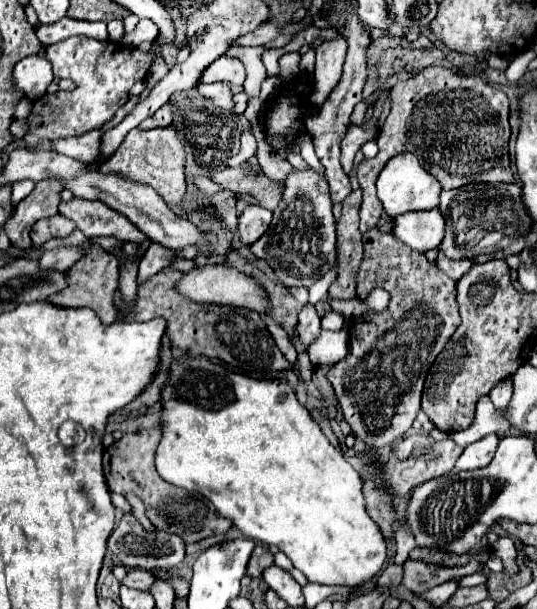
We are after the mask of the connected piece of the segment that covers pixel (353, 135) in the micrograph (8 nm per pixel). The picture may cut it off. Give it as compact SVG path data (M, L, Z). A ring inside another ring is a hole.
M364 124L362 126L350 126L344 140L342 140L342 168L350 176L352 166L354 166L354 156L360 150L360 146L368 140L376 138L376 130L368 130Z

